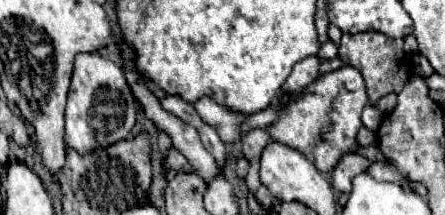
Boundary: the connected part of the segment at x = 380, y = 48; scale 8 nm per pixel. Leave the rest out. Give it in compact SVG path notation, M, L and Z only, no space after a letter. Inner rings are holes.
M362 32L362 34L342 34L342 42L340 42L340 52L338 56L360 70L360 74L364 76L366 88L368 88L368 98L372 104L376 104L382 96L390 94L390 92L400 92L404 82L410 76L410 62L408 56L402 48L404 40L400 38L388 38L380 32Z

